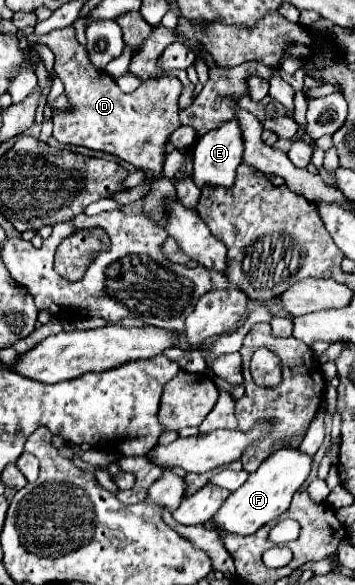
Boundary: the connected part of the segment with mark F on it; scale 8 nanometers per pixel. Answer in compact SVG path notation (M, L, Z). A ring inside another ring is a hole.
M285 448L285 450L271 454L267 460L261 462L261 466L255 472L251 472L249 480L239 490L231 492L227 502L215 514L213 522L223 532L233 532L233 534L241 534L241 536L249 536L249 534L257 532L263 524L279 518L279 514L283 514L289 508L291 496L309 478L311 468L313 468L313 456L301 452L299 448L295 448L295 450Z

